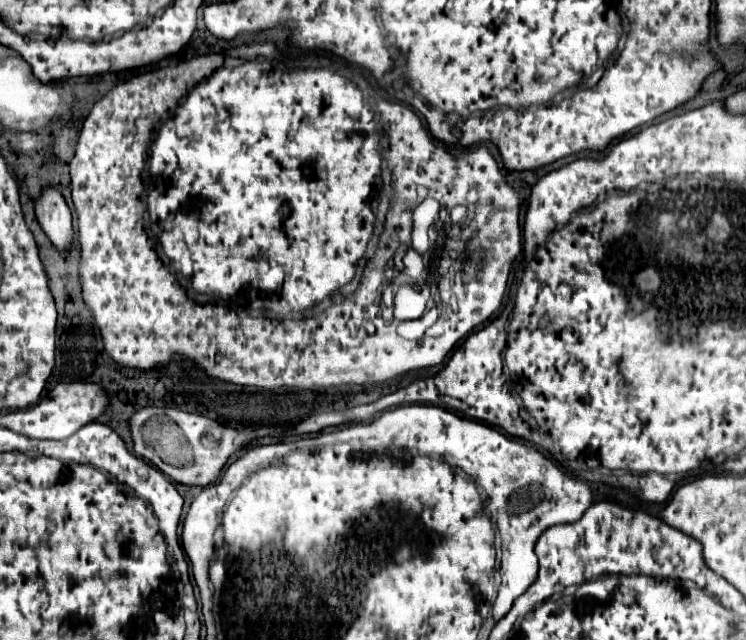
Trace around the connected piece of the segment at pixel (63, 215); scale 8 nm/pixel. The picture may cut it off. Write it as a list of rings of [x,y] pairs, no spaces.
[[[44,186],[36,204],[36,218],[58,250],[66,250],[72,242],[72,216],[58,186]]]

